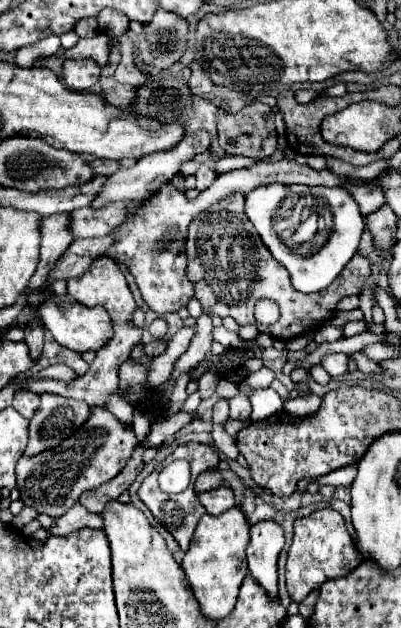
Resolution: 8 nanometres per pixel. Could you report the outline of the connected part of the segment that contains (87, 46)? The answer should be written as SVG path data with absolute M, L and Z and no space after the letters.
M100 32L100 34L96 34L94 38L78 40L78 44L76 44L74 48L70 48L70 50L64 52L64 60L90 56L90 58L98 60L98 64L106 66L106 62L108 62L108 52L110 52L110 38L108 38L108 34Z

